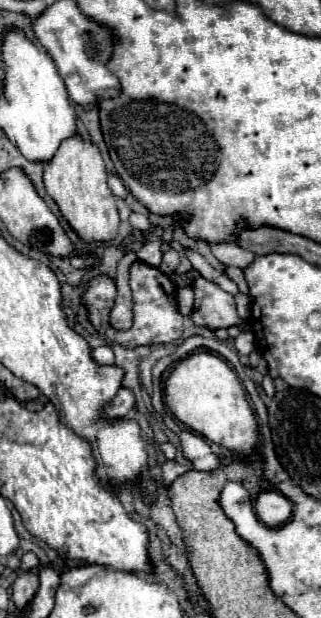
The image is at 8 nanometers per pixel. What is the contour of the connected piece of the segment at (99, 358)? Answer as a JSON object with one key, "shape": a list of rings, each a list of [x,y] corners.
{"shape":[[[103,345],[103,347],[97,347],[93,349],[93,359],[97,363],[113,363],[115,357],[113,357],[113,349],[109,345]]]}

